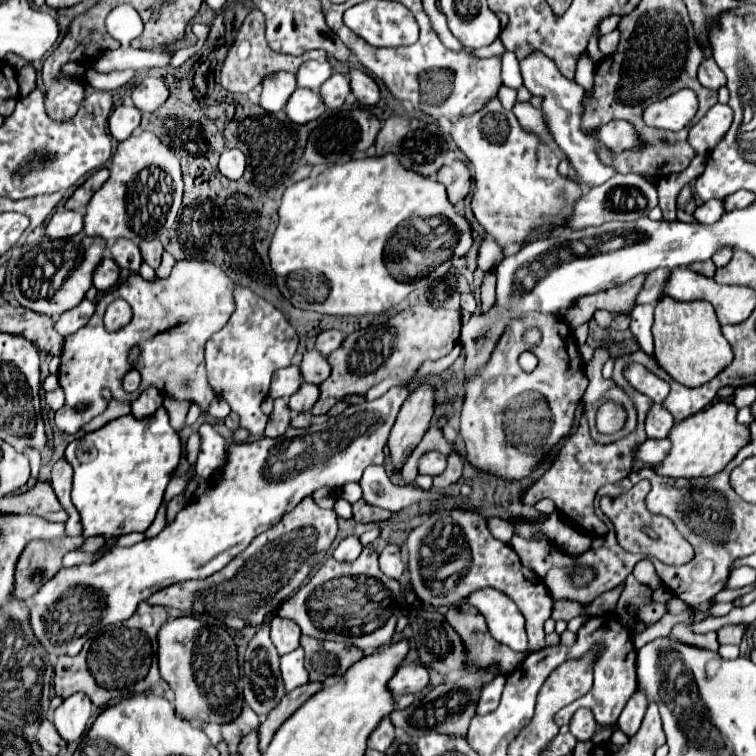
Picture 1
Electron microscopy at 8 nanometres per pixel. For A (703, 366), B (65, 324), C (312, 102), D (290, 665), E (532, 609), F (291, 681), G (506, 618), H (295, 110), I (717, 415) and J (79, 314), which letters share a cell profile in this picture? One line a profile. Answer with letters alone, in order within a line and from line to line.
A
B J
C H
D F
E
G
I

